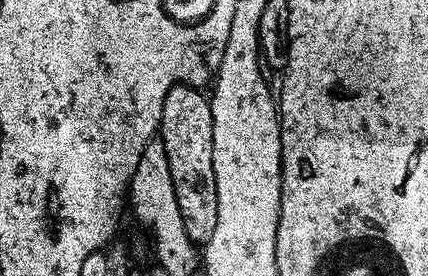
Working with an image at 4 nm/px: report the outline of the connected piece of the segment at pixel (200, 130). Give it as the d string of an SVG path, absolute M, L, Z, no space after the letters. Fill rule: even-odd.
M175 84L171 87L169 94L163 96L161 118L157 121L157 136L158 139L162 140L165 146L165 154L169 158L169 170L173 178L173 190L177 194L177 206L181 206L181 222L185 226L185 234L189 234L189 238L196 246L206 246L209 238L213 238L213 229L217 227L217 186L213 178L213 114L211 113L211 102L204 93L202 96L198 90L198 87L190 84Z

